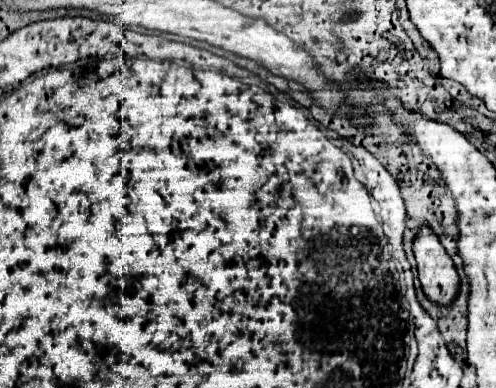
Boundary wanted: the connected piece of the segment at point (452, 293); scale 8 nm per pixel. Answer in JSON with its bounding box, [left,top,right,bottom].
[414,228,460,306]

